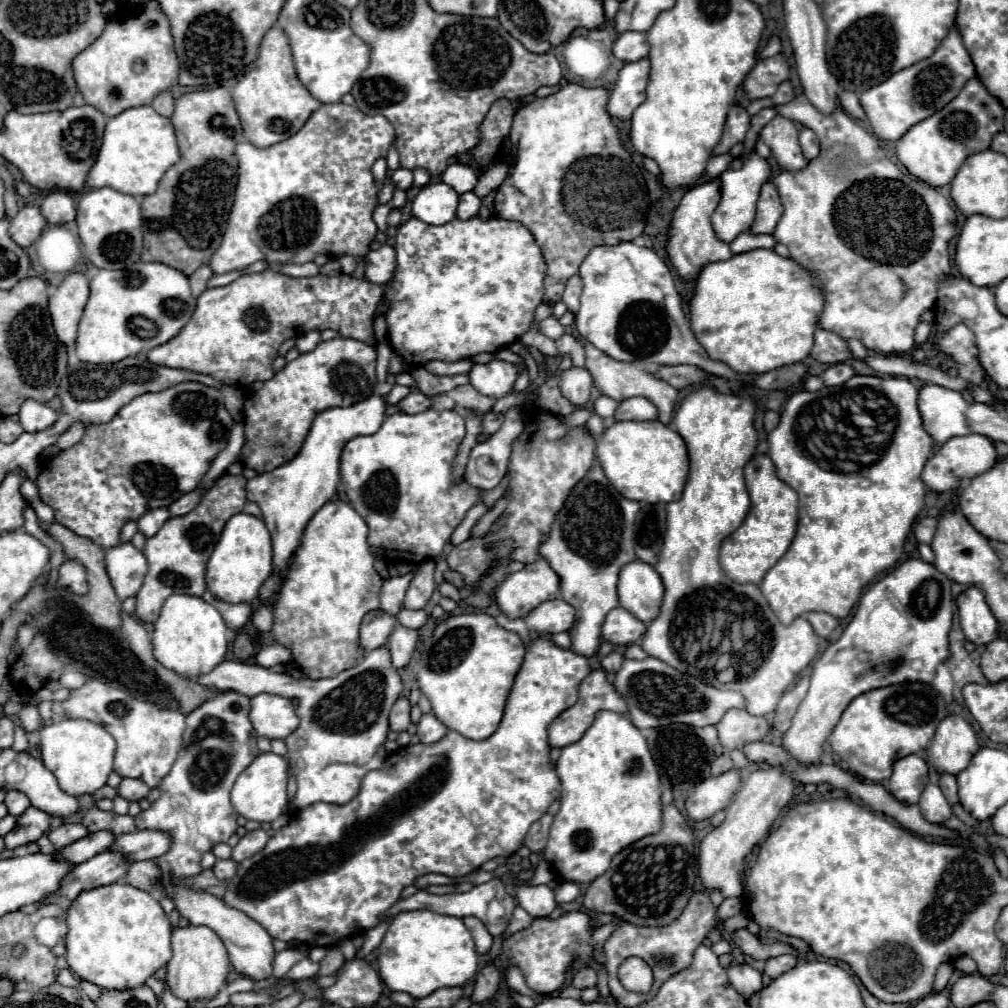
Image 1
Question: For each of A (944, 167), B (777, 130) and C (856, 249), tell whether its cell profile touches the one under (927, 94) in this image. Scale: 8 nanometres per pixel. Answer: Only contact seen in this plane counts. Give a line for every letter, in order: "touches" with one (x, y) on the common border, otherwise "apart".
A: touches (936, 110)
B: apart
C: touches (875, 135)

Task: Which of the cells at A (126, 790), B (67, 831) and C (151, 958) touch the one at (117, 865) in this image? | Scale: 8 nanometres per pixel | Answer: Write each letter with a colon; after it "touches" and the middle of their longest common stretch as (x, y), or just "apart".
A: apart
B: apart
C: touches (96, 887)

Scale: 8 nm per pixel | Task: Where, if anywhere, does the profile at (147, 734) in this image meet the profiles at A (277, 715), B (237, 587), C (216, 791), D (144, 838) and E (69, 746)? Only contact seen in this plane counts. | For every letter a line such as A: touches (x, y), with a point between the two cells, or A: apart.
A: apart
B: apart
C: touches (177, 753)
D: apart
E: touches (104, 729)

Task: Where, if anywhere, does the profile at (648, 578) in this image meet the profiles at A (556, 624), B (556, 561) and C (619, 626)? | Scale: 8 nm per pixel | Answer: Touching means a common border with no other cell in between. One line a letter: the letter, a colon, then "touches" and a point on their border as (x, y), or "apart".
A: apart
B: touches (617, 582)
C: touches (634, 615)

